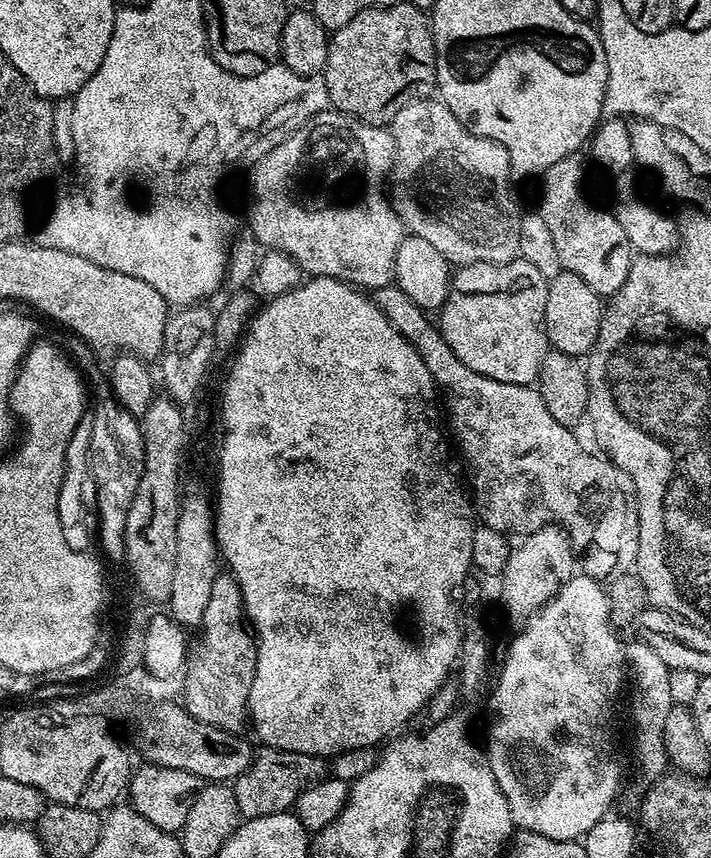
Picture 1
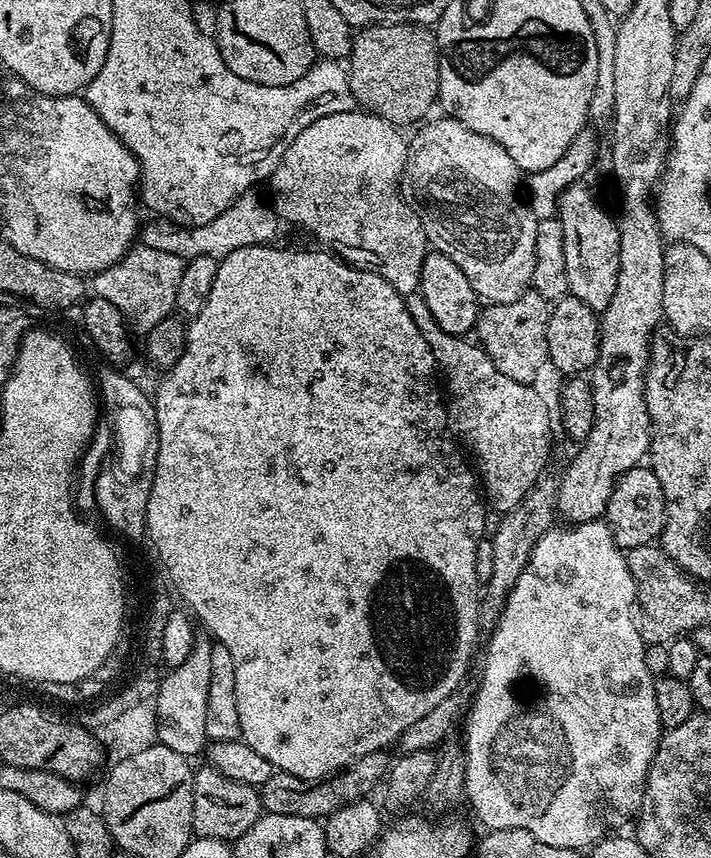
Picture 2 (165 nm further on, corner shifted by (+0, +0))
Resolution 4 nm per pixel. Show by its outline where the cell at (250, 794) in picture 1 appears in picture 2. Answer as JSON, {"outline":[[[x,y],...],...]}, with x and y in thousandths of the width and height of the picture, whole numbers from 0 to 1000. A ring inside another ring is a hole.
{"outline":[[[544,875],[522,876],[506,881],[496,890],[488,890],[477,900],[453,909],[426,909],[414,902],[384,899],[383,906],[364,915],[366,941],[376,949],[414,949],[419,953],[450,956],[470,949],[470,944],[481,944],[481,939],[511,932],[519,927],[522,918],[532,920],[544,906],[549,894],[549,882]]]}

